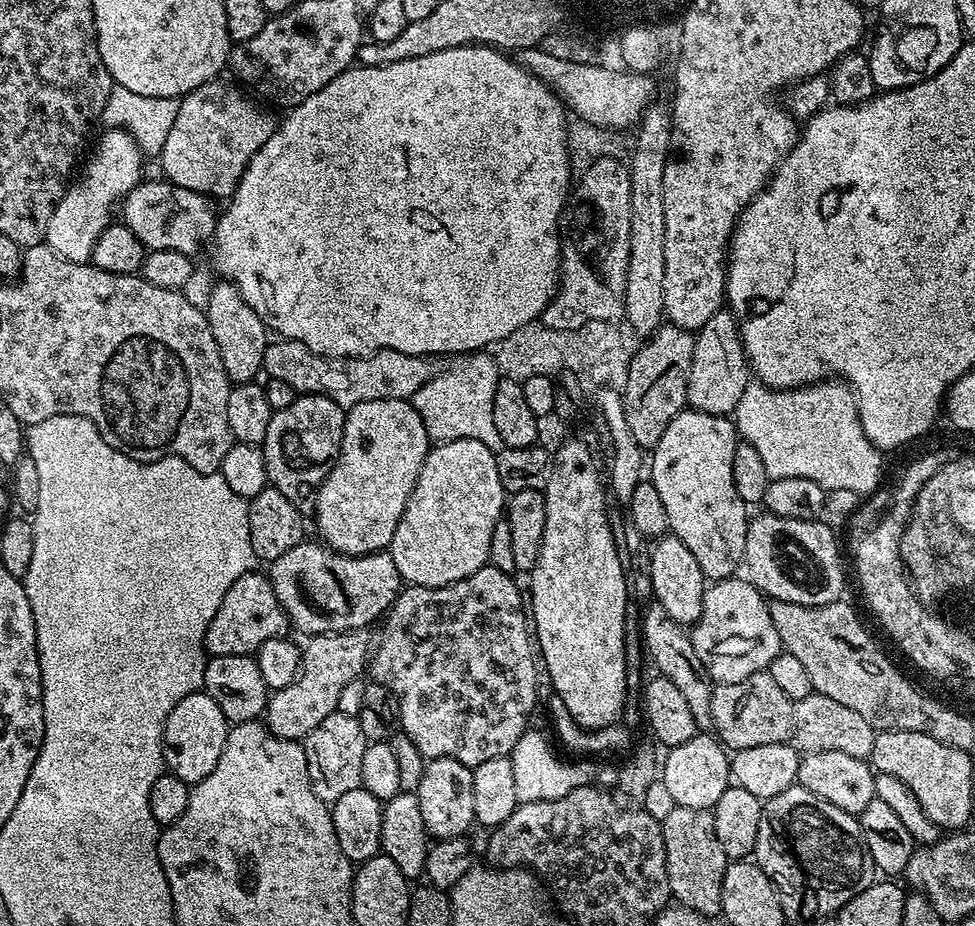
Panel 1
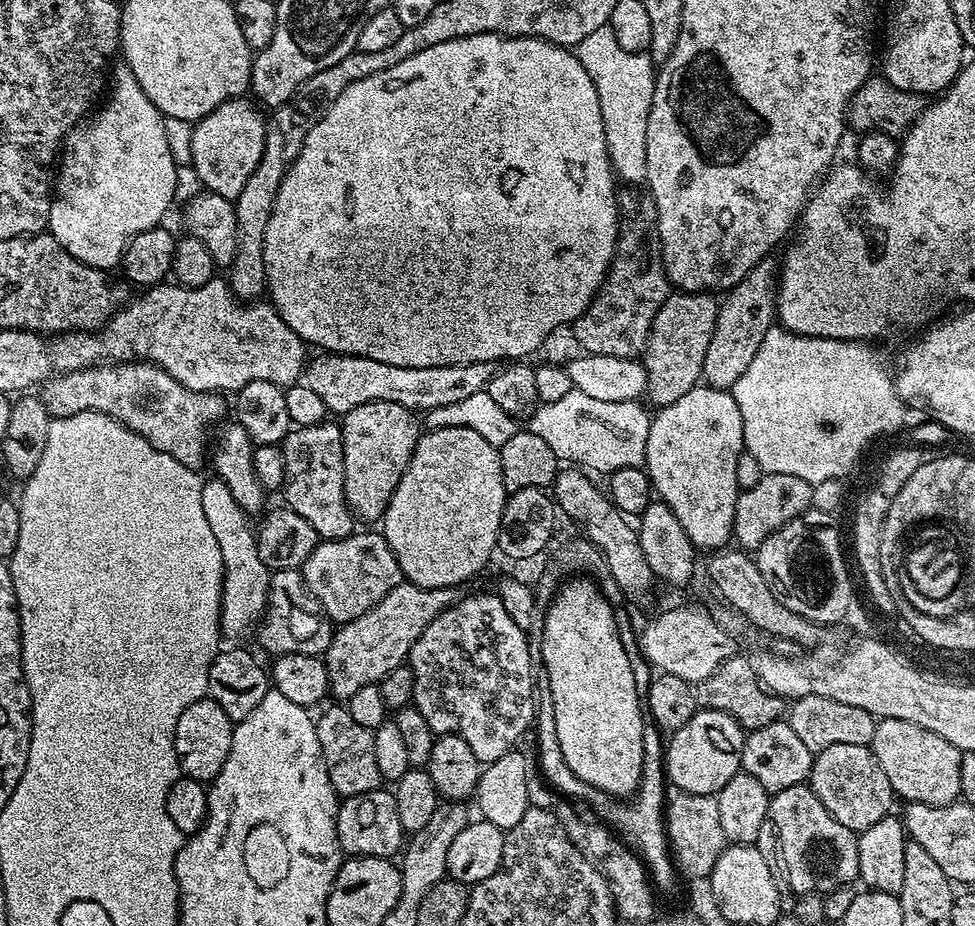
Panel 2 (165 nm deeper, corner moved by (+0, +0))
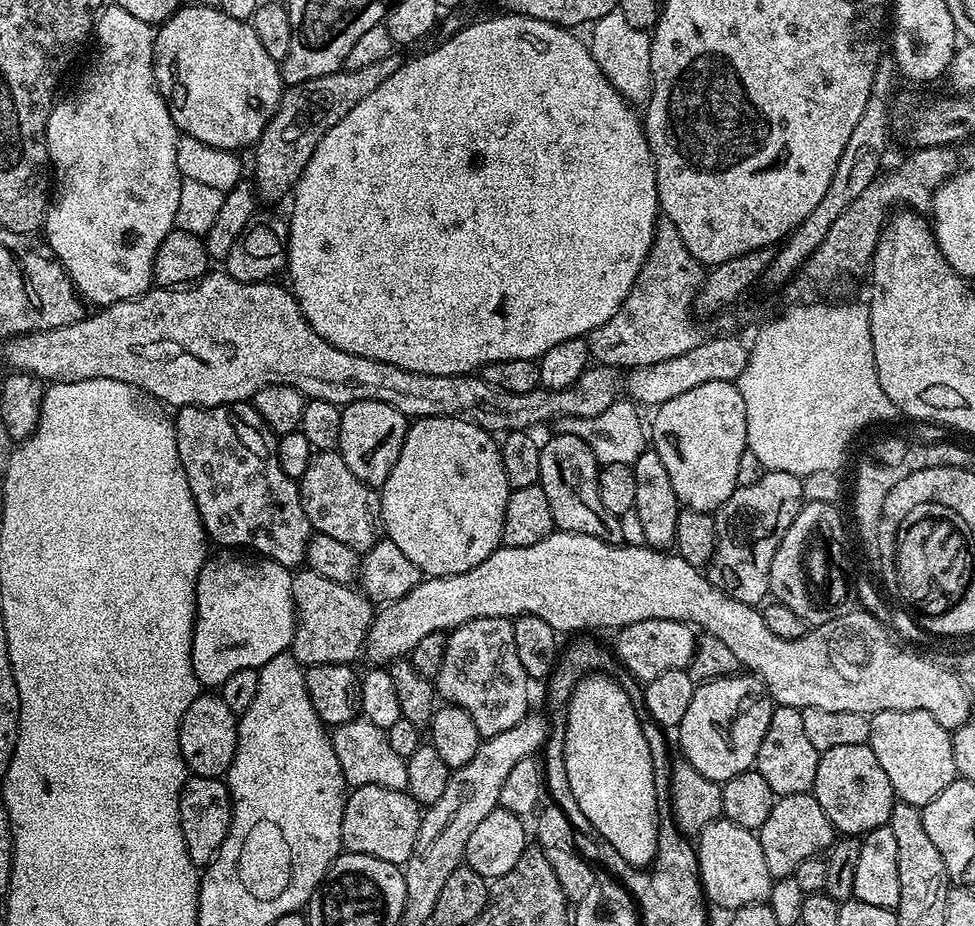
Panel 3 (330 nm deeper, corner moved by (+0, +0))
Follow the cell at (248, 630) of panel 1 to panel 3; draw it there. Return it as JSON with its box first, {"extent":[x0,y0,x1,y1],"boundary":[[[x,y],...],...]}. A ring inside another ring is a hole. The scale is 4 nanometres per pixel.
{"extent":[290,570,374,666],"boundary":[[[311,570],[300,571],[293,575],[293,606],[296,608],[296,629],[293,634],[290,654],[302,666],[314,664],[355,665],[356,659],[361,659],[364,644],[368,640],[368,631],[374,615],[373,601],[369,600],[363,591],[357,590],[355,587],[330,582],[330,578],[322,578],[322,574]]]}

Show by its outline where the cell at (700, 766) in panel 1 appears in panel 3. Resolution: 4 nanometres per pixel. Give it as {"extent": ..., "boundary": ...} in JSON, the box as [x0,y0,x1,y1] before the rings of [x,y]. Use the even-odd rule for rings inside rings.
{"extent":[678,674,774,782],"boundary":[[[733,674],[719,676],[716,680],[707,680],[704,684],[697,684],[694,698],[690,698],[690,706],[682,717],[678,729],[680,748],[683,759],[698,770],[698,774],[706,774],[706,778],[723,782],[734,778],[734,774],[749,771],[755,765],[758,746],[762,746],[762,737],[766,734],[766,726],[770,726],[774,701],[768,695],[764,684],[757,676],[751,674]]]}

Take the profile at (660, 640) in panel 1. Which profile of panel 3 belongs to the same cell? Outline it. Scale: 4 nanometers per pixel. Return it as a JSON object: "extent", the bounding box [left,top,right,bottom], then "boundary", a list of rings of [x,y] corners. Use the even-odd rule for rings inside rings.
{"extent":[540,431,625,544],"boundary":[[[557,431],[548,441],[540,444],[540,488],[546,490],[546,499],[550,502],[550,514],[554,518],[556,528],[561,532],[574,534],[590,534],[590,538],[598,538],[611,544],[625,543],[624,528],[621,517],[610,514],[606,510],[601,496],[598,494],[598,474],[600,465],[590,445],[574,434]]]}

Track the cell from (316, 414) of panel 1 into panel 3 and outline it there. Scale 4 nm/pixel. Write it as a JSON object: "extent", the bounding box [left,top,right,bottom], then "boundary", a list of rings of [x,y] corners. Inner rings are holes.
{"extent":[298,451,382,554],"boundary":[[[339,451],[316,452],[298,483],[302,510],[306,510],[306,518],[316,532],[330,534],[330,538],[350,546],[357,554],[369,552],[382,539],[379,491],[373,485],[354,478]]]}

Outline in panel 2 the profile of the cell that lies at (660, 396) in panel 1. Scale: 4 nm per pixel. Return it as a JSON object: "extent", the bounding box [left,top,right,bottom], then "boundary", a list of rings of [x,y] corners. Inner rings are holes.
{"extent":[642,290,720,409],"boundary":[[[676,290],[668,295],[666,302],[662,302],[642,353],[648,383],[646,400],[649,405],[656,404],[657,409],[665,408],[670,402],[678,402],[682,394],[701,383],[706,349],[714,334],[714,322],[718,322],[719,309],[720,300],[711,292]]]}

